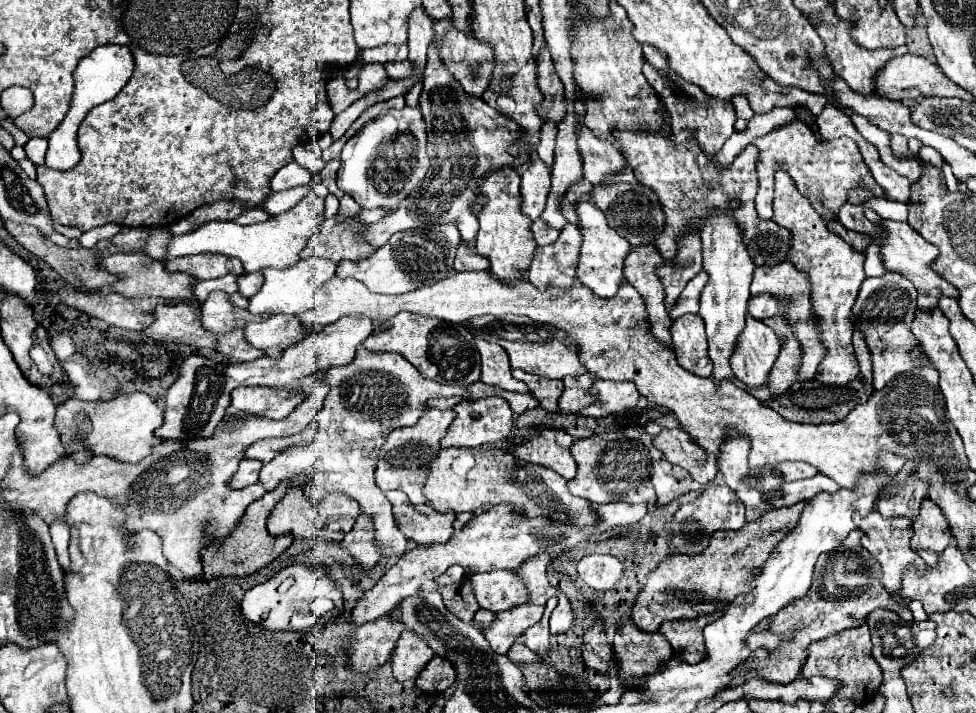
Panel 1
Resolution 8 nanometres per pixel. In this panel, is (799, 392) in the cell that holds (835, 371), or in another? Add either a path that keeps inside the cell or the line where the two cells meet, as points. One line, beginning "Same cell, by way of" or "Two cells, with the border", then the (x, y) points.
Two cells, with the border (815, 378), (825, 386), (844, 386), (848, 385), (848, 383), (851, 383), (854, 379), (856, 379), (858, 375)

